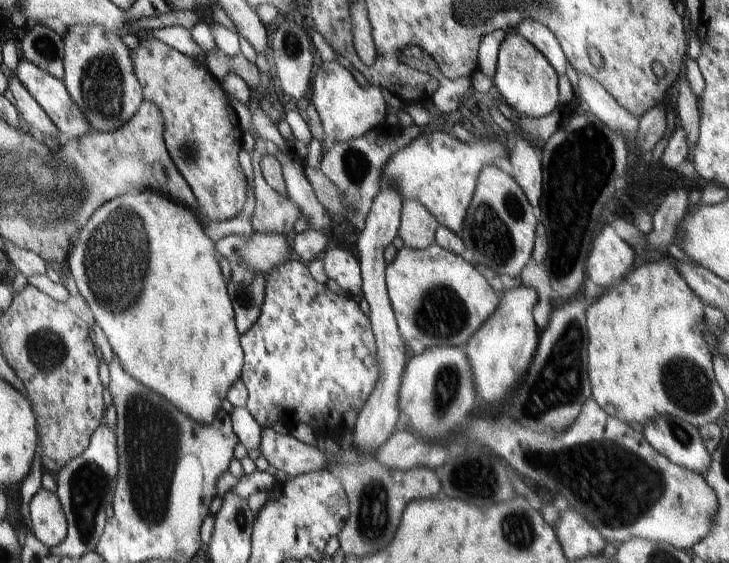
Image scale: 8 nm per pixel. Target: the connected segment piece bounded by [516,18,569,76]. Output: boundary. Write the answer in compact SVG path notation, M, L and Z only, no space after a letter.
M526 18L518 24L516 30L550 62L558 76L566 74L566 70L569 69L567 58L558 39L549 28Z

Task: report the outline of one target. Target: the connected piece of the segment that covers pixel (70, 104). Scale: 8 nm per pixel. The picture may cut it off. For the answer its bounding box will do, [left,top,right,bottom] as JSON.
[13,57,92,139]

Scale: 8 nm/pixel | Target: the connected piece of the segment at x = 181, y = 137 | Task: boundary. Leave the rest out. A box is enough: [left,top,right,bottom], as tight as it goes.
[130,39,247,221]

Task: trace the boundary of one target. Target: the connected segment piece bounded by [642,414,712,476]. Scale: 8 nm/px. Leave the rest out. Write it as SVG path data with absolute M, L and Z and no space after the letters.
M668 414L643 427L646 441L672 463L702 476L709 470L712 453L704 447L697 427Z

